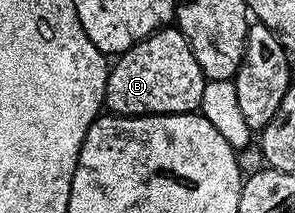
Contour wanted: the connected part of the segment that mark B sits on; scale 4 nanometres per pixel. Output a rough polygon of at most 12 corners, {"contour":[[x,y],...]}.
{"contour":[[181,30],[112,62],[104,108],[196,113],[203,71]]}

